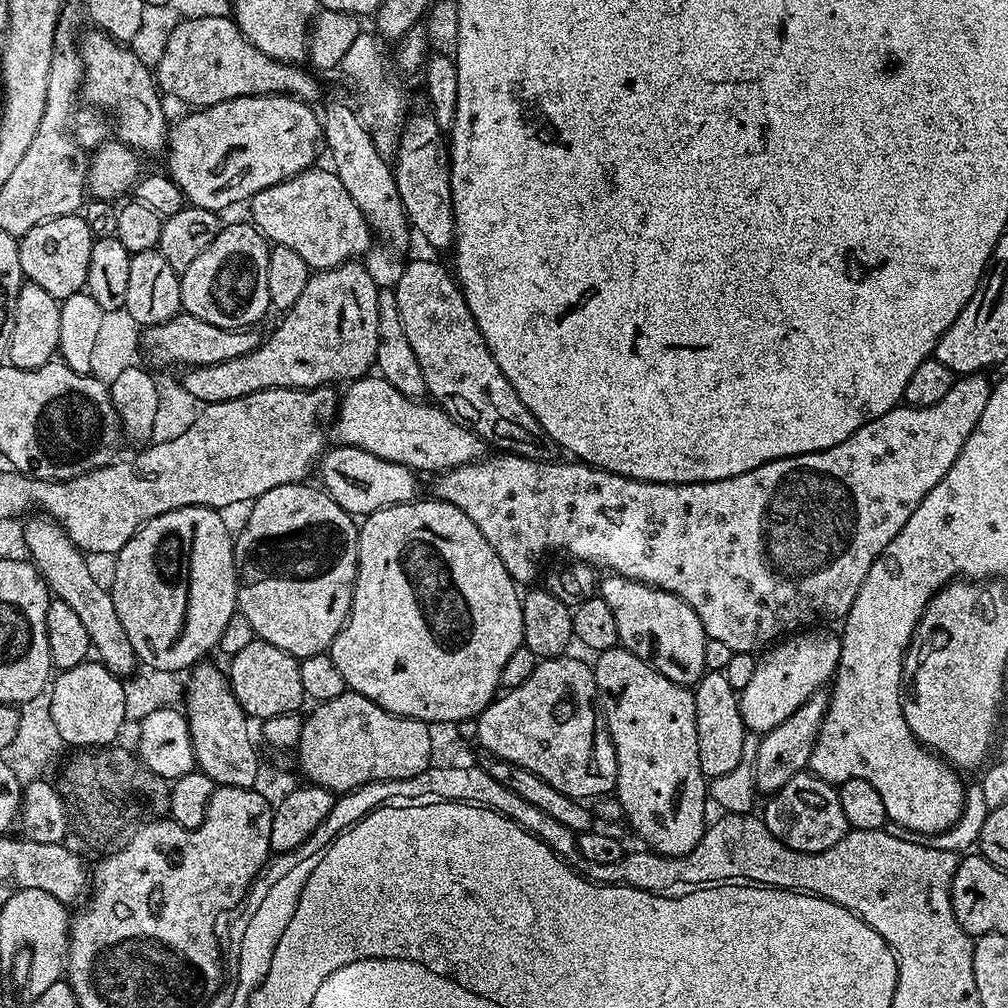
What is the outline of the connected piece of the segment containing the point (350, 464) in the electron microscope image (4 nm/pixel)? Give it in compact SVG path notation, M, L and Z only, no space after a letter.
M349 444L332 446L325 451L318 461L319 483L323 491L331 496L342 510L351 512L353 517L363 518L372 512L389 508L395 504L410 504L417 499L420 484L416 481L417 473L398 462L378 458L361 448Z

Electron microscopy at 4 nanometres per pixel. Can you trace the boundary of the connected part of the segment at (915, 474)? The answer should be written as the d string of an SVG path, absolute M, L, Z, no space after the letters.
M964 374L964 375L961 375L961 376L960 376L960 377L959 377L959 379L957 379L957 382L956 382L956 385L954 385L954 387L953 387L953 388L952 388L952 389L951 389L951 390L950 390L950 394L946 394L946 398L942 398L942 402L934 402L934 406L926 406L926 407L925 407L925 408L910 408L910 407L907 407L907 406L897 406L897 407L894 407L894 408L892 408L892 409L890 409L890 410L889 410L889 412L887 412L887 413L886 413L886 414L882 414L882 415L881 415L881 416L879 416L879 417L878 417L878 418L874 418L874 419L873 419L873 420L871 420L871 421L870 421L870 422L866 422L866 426L862 426L862 427L861 427L861 428L859 428L859 429L858 429L858 430L854 430L854 434L850 434L850 438L846 438L846 442L838 442L838 446L830 446L830 447L829 447L829 448L827 448L827 449L826 449L826 450L822 450L822 451L821 451L821 452L811 452L811 453L810 453L810 454L800 454L800 455L798 455L798 456L787 456L787 457L786 457L786 458L782 458L782 459L781 459L781 460L771 460L771 461L770 461L770 462L766 462L766 463L765 463L765 464L763 464L763 465L762 465L762 466L758 466L758 467L757 467L757 468L755 468L755 469L754 469L754 470L750 470L750 471L749 471L749 472L747 472L747 473L746 473L746 474L738 474L738 475L737 475L737 476L735 476L735 477L734 477L734 478L722 478L722 479L721 479L721 480L715 480L715 481L714 481L714 482L706 482L706 483L705 483L705 484L659 484L659 483L658 483L658 482L650 482L650 481L649 481L649 480L635 480L635 479L634 479L634 478L626 478L626 477L625 477L625 476L619 476L619 475L618 475L618 474L614 474L614 473L613 473L613 472L604 472L604 471L603 471L603 470L602 470L602 469L601 469L601 468L594 468L594 467L592 467L592 465L590 465L590 464L585 464L585 463L583 463L583 462L571 462L571 463L572 463L572 464L560 464L560 463L561 463L561 462L549 462L549 461L546 461L546 460L531 460L531 459L530 459L530 458L522 458L522 457L521 457L521 456L510 456L510 455L507 455L507 454L492 454L492 455L496 455L496 456L492 456L492 457L490 457L490 456L491 456L491 455L489 455L489 456L488 456L488 457L487 457L487 458L481 458L481 459L478 459L478 460L476 460L476 461L475 461L475 462L473 462L473 464L463 464L463 465L462 465L462 466L458 466L458 467L457 467L457 468L450 468L450 469L448 469L448 471L446 471L446 472L442 472L442 473L439 473L439 475L437 475L437 476L436 476L436 477L435 477L435 480L436 480L436 492L434 492L434 496L435 496L435 499L438 499L438 500L444 500L444 501L445 501L445 502L446 502L446 503L448 503L448 504L453 504L453 505L454 505L454 506L458 506L458 510L462 510L462 514L466 514L466 518L470 518L470 522L474 522L474 526L478 526L478 530L482 530L482 538L486 538L486 542L490 542L490 546L494 546L494 554L498 554L498 558L502 558L502 566L506 566L506 570L507 570L507 571L508 571L508 572L509 572L509 574L510 574L510 575L511 575L511 576L512 576L512 578L513 578L513 580L515 580L515 581L516 581L516 583L517 583L517 585L520 585L520 586L524 586L524 584L526 584L526 585L525 585L525 586L528 586L528 585L531 585L531 584L532 584L532 583L530 583L530 582L531 582L531 580L532 580L532 579L534 579L534 578L535 578L535 576L536 576L536 575L537 575L537 576L536 576L536 579L537 579L537 577L539 577L539 576L540 576L540 575L541 575L541 572L542 572L542 565L543 565L543 564L544 564L544 563L545 563L545 561L547 561L547 560L548 560L548 559L549 559L549 557L548 557L548 558L547 558L547 556L548 556L548 552L564 552L564 553L560 553L560 554L563 554L563 555L564 555L564 556L565 556L565 557L568 557L568 558L571 558L571 559L573 559L573 560L585 560L585 562L587 562L587 564L591 564L591 565L593 565L593 566L595 566L595 567L596 567L596 568L597 568L597 569L600 569L600 570L603 570L603 568L608 568L608 569L604 569L604 570L607 570L607 571L608 571L608 572L609 572L609 573L612 573L612 574L615 574L615 575L617 575L617 576L625 576L625 577L626 577L626 578L630 578L630 579L631 579L631 580L637 580L637 581L638 581L638 582L642 582L642 583L643 583L643 584L649 584L649 585L650 585L650 586L651 586L651 587L652 587L652 588L661 588L661 589L662 589L662 590L666 590L666 591L667 591L667 592L669 592L669 593L670 593L670 594L674 594L674 595L675 595L675 596L677 596L677 597L678 597L678 598L682 598L682 602L686 602L686 606L690 606L690 610L694 610L694 614L698 614L698 622L702 622L702 626L703 626L703 627L704 627L704 635L705 635L705 637L707 637L707 639L710 639L710 640L713 640L713 641L714 641L714 642L723 642L723 644L725 644L725 646L730 646L730 650L731 650L731 651L732 651L732 653L733 653L733 652L750 652L750 653L755 653L755 652L756 652L756 651L757 651L757 649L756 649L756 648L760 648L760 649L759 649L759 650L764 650L764 649L767 649L767 648L768 648L768 647L769 647L769 645L771 645L771 644L772 644L772 643L773 643L773 642L776 642L776 641L779 641L779 640L780 640L780 639L781 639L781 638L784 638L784 637L787 637L787 636L788 636L788 635L789 635L789 634L792 634L792 633L795 633L795 632L796 632L796 631L797 631L797 630L800 630L800 629L803 629L803 628L804 628L804 627L805 627L805 626L816 626L816 625L819 625L819 624L820 624L820 623L821 623L821 622L828 622L828 621L824 621L824 620L836 620L836 619L837 619L837 620L836 620L836 621L839 621L839 620L840 620L840 619L841 619L841 618L843 618L843 617L845 617L845 616L847 616L847 615L848 615L848 611L849 611L849 610L850 610L850 606L851 606L851 605L852 605L852 603L853 603L853 602L854 602L854 598L858 598L858 590L859 590L859 589L860 589L860 587L861 587L861 586L862 586L862 582L863 582L863 581L864 581L864 579L865 579L865 578L866 578L866 574L870 574L870 566L871 566L871 565L872 565L872 564L873 564L873 562L874 562L874 561L875 561L875 560L876 560L876 559L877 559L877 558L878 558L878 554L882 554L882 550L883 550L883 549L884 549L884 547L886 547L886 545L887 545L887 544L889 544L889 543L890 543L890 542L891 542L891 540L892 540L892 539L893 539L893 538L894 538L894 534L898 534L898 530L902 530L902 526L906 526L906 518L910 518L910 514L914 514L914 510L915 510L915 509L916 509L916 504L917 504L917 503L918 503L918 502L922 502L922 498L926 498L926 494L930 494L930 490L934 490L934 486L938 486L938 482L942 482L942 474L946 474L946 470L950 470L950 466L954 466L954 458L958 458L958 454L959 454L959 453L960 453L960 451L961 451L961 450L962 450L962 446L963 446L963 445L964 445L964 443L965 443L965 442L966 442L966 438L970 438L970 434L971 434L971 433L972 433L972 431L973 431L973 430L974 430L974 426L975 426L975 425L976 425L976 423L977 423L977 422L978 422L978 418L979 418L979 417L980 417L980 415L981 415L981 414L982 414L982 410L986 410L986 402L987 402L987 401L988 401L988 399L989 399L989 398L990 398L990 394L991 394L991 393L992 393L992 384L991 384L991 383L990 383L990 380L987 380L987 379L988 379L988 378L989 378L989 377L988 377L988 376L987 376L987 375L984 375L984 374Z

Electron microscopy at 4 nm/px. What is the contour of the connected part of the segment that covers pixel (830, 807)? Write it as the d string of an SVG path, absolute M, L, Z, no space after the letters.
M805 770L790 778L782 790L767 797L762 811L764 824L786 846L799 852L825 852L850 831L846 814L842 814L839 791L822 778Z

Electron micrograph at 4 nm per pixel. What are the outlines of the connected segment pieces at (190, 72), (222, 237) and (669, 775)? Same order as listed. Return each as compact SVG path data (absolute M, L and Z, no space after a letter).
M227 14L216 17L190 17L189 20L183 20L180 25L174 27L162 52L162 58L154 67L154 75L156 87L165 97L173 96L184 104L192 104L188 106L196 110L243 96L291 95L305 103L316 104L322 94L320 84L309 69L306 71L303 68L301 65L275 60L264 54L262 50L258 50L258 46L254 46L242 34L235 19Z
M225 223L214 242L190 262L180 278L180 307L202 322L219 328L247 329L270 312L266 290L269 241L251 223Z
M619 646L599 653L595 657L592 673L596 679L598 704L602 709L602 723L608 729L610 738L614 742L614 754L618 762L618 778L616 779L614 798L620 804L623 819L625 821L628 819L629 826L648 843L645 845L660 856L685 856L690 854L690 850L694 850L694 846L698 846L698 842L702 842L706 827L704 815L707 814L708 808L710 809L706 777L702 774L702 762L698 762L698 726L694 714L693 689L678 682L670 682L670 678L658 674L649 664L642 662L642 658L638 658L633 652L628 652Z

